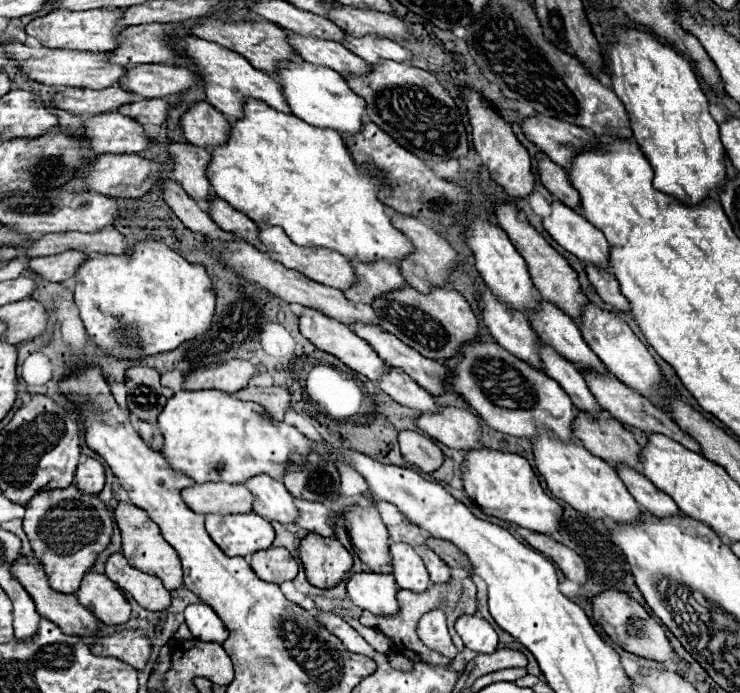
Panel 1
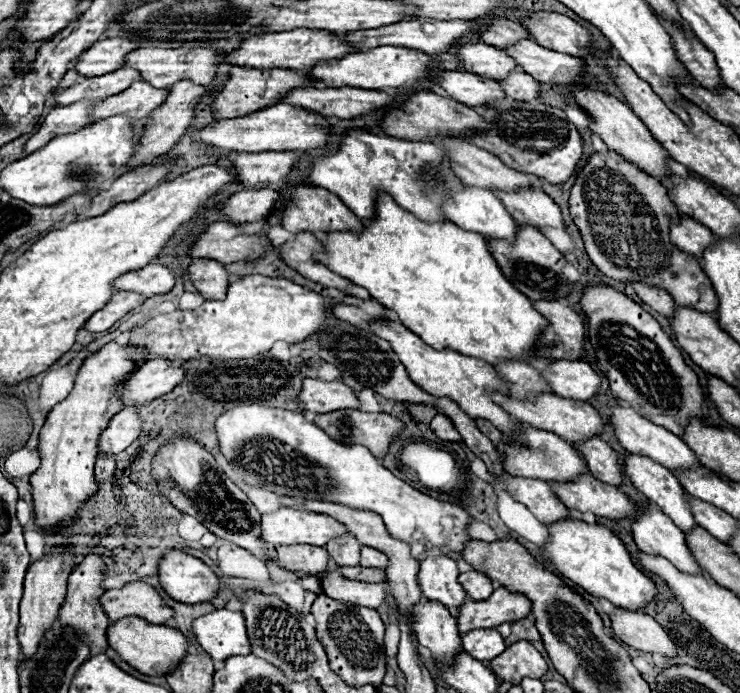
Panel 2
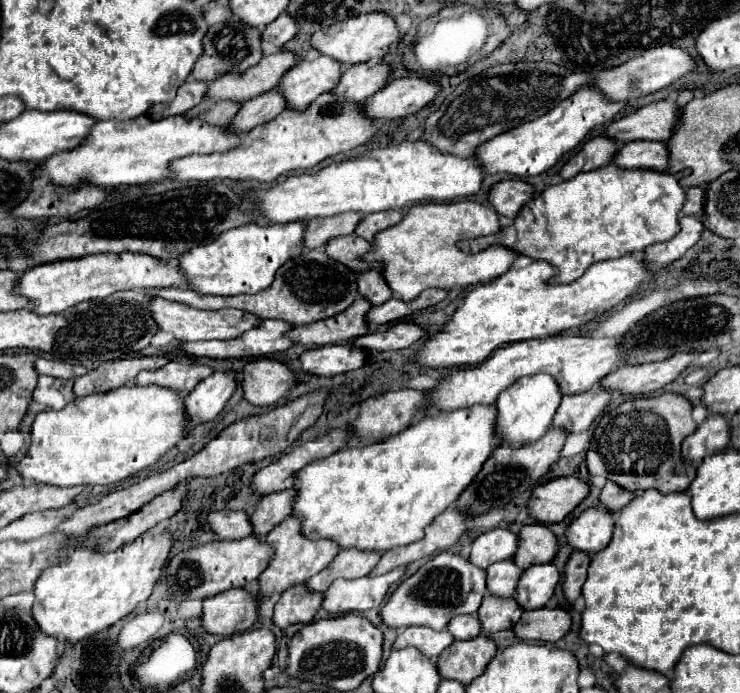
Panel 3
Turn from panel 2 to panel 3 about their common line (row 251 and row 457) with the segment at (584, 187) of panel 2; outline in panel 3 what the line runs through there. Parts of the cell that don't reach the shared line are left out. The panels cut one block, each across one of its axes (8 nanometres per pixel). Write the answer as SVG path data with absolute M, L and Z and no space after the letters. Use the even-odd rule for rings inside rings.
M664 392L654 398L636 398L618 404L598 422L586 466L590 476L604 476L630 492L654 488L662 494L684 492L694 480L696 466L686 466L680 456L682 440L696 430L692 420L692 404L684 396Z

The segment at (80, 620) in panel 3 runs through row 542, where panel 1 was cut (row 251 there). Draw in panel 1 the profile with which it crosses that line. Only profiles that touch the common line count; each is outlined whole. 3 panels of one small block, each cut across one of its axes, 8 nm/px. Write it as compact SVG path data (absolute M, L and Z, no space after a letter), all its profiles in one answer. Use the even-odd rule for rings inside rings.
M140 240L132 246L132 254L106 256L90 254L76 272L76 304L86 332L104 350L106 356L116 360L140 360L146 356L172 352L182 342L204 334L210 328L216 296L206 270L198 264L186 262L180 254L170 250L164 242Z

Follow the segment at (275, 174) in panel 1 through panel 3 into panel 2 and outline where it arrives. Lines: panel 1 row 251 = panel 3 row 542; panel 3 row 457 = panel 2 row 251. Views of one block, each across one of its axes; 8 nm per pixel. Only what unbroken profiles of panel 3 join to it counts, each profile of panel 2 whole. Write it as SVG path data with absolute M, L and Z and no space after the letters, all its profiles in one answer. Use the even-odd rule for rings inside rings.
M386 194L378 198L376 218L366 220L364 232L330 232L324 238L324 246L326 254L316 256L322 264L356 286L366 288L376 302L394 310L406 328L436 350L456 350L464 356L484 360L490 366L496 366L504 358L528 362L528 348L532 348L538 334L548 328L548 320L540 316L532 302L500 272L480 234L466 232L452 222L422 222L396 206Z

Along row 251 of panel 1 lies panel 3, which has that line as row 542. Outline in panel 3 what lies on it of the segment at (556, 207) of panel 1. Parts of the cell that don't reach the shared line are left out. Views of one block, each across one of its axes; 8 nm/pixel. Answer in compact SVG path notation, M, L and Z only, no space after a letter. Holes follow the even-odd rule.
M588 508L568 526L564 536L570 548L594 554L608 546L612 540L612 528L614 516L610 512Z

